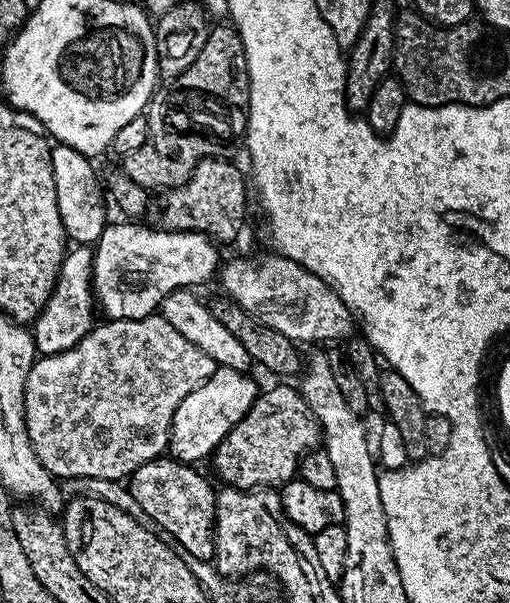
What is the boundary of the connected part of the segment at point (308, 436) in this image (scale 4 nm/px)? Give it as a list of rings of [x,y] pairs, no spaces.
[[[276,382],[269,392],[261,391],[246,414],[218,442],[210,463],[221,485],[245,490],[268,490],[295,480],[305,452],[319,449],[322,433],[312,411],[288,382]]]

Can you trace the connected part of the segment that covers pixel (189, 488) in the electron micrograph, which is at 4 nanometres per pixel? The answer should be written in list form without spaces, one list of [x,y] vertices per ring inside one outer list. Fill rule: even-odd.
[[[172,456],[156,457],[135,469],[128,478],[130,496],[139,510],[159,531],[164,530],[168,537],[187,557],[193,561],[209,563],[213,556],[213,534],[216,522],[216,492],[209,482],[196,472],[196,468],[184,464]]]

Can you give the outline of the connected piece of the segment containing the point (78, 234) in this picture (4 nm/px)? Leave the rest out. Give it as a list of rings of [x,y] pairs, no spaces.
[[[57,143],[52,148],[52,169],[54,170],[54,190],[58,198],[58,214],[64,227],[64,235],[69,241],[80,246],[92,246],[99,240],[106,226],[104,204],[106,192],[101,177],[96,177],[92,169],[93,161],[70,146]]]

